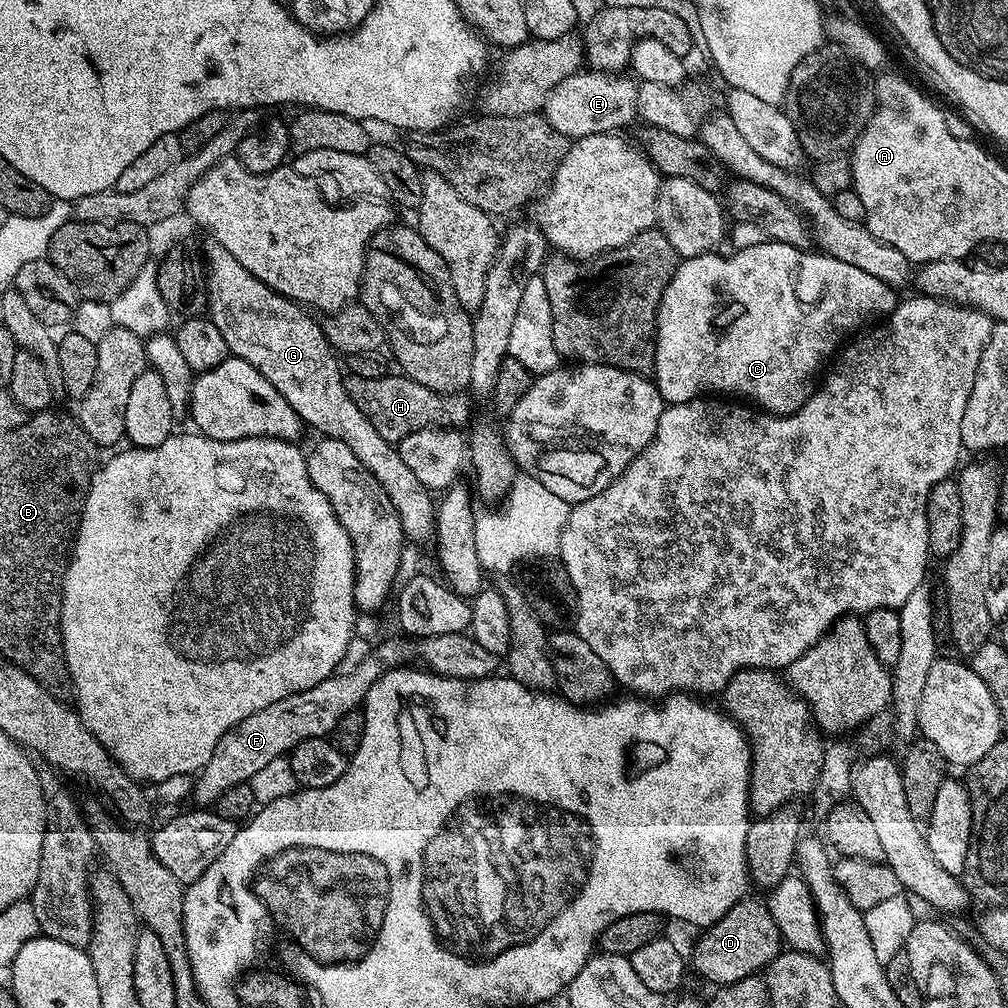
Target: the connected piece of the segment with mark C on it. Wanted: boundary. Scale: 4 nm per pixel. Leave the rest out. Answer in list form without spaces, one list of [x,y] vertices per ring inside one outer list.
[[[766,239],[758,245],[737,248],[730,252],[729,256],[719,256],[721,253],[715,250],[702,253],[700,256],[681,259],[677,263],[672,280],[662,294],[660,305],[656,311],[656,366],[654,379],[656,388],[660,391],[660,397],[663,398],[665,405],[688,404],[692,400],[703,397],[705,393],[727,394],[732,398],[743,398],[755,405],[757,409],[773,416],[794,414],[816,391],[818,387],[817,377],[821,375],[820,367],[827,362],[828,355],[832,351],[835,353],[841,347],[840,342],[848,334],[853,335],[856,331],[859,331],[858,328],[866,322],[874,318],[879,317],[878,319],[881,319],[887,316],[896,308],[898,303],[897,291],[890,287],[888,283],[882,282],[880,278],[875,278],[874,274],[859,270],[856,266],[850,265],[850,262],[842,262],[833,256],[826,256],[819,250],[795,248],[794,246],[786,246],[786,242]]]

